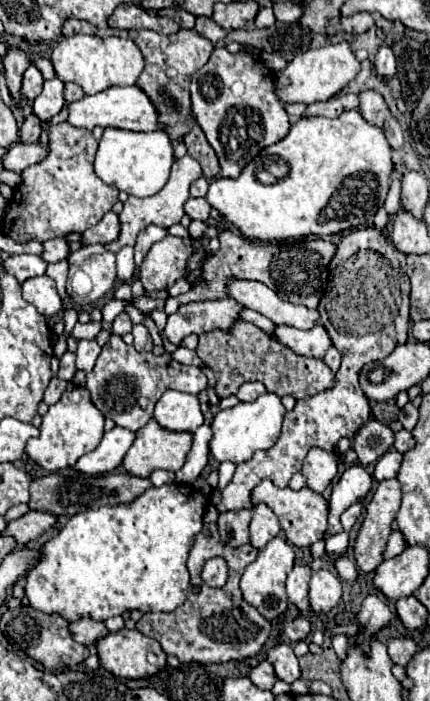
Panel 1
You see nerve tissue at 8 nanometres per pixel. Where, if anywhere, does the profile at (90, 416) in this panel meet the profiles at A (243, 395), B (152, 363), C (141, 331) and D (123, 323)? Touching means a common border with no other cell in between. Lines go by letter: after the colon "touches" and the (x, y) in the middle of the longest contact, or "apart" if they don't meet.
A: apart
B: touches (93, 402)
C: apart
D: apart

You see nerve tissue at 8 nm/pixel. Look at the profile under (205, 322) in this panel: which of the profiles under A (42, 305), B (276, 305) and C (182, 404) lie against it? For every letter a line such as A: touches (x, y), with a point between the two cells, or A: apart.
A: apart
B: touches (236, 301)
C: apart

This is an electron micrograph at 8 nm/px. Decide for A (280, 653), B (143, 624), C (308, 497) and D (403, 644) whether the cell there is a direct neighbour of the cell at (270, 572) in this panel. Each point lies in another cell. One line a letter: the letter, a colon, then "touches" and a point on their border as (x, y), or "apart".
A: apart
B: touches (243, 594)
C: touches (286, 539)
D: apart

